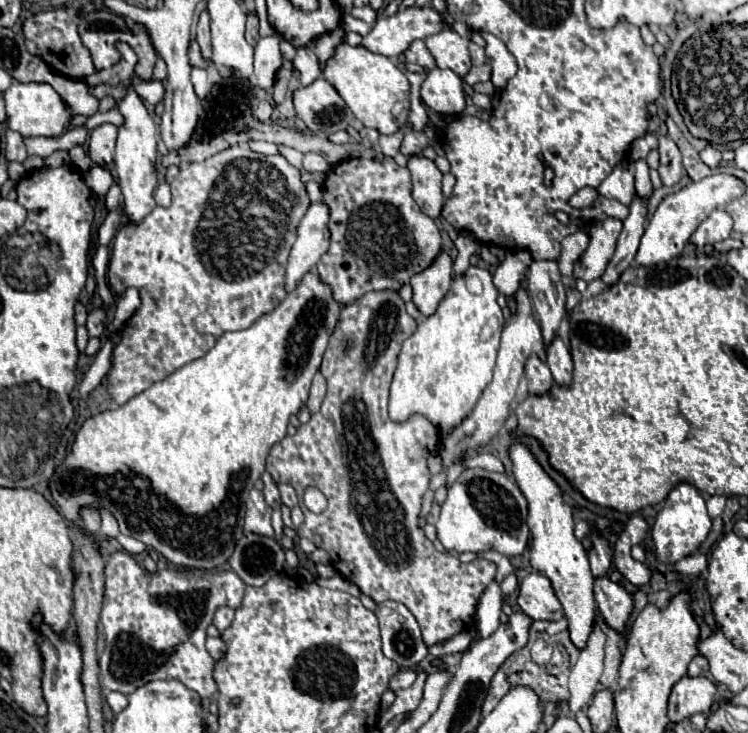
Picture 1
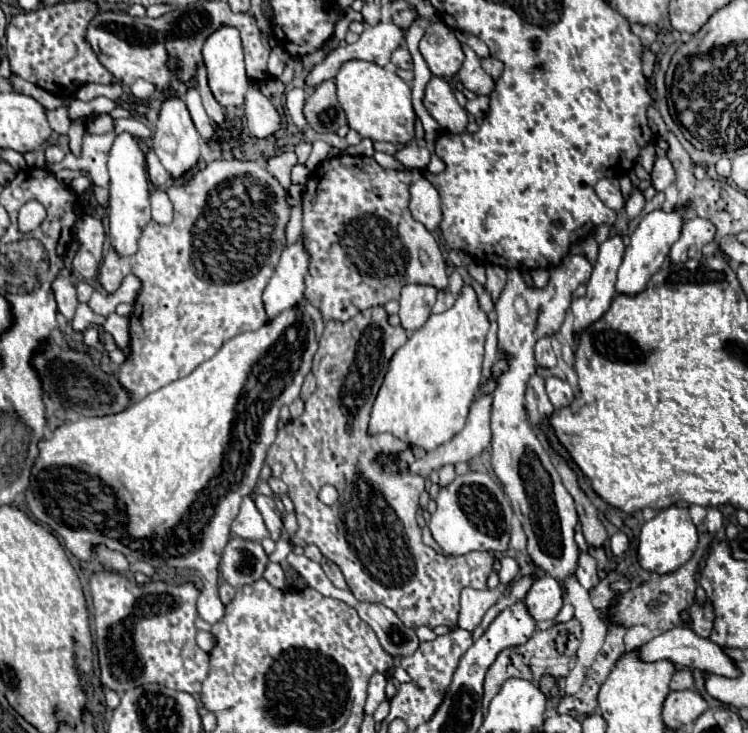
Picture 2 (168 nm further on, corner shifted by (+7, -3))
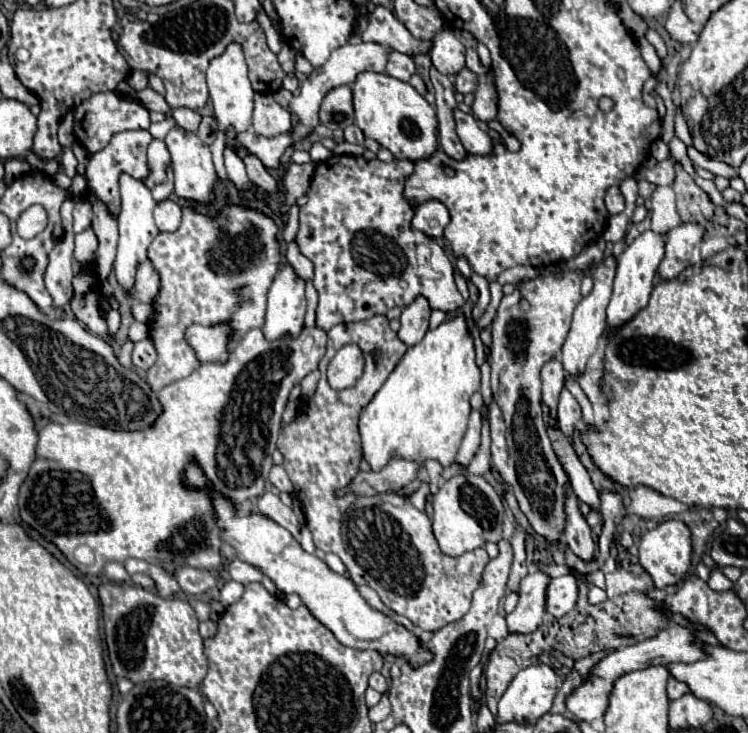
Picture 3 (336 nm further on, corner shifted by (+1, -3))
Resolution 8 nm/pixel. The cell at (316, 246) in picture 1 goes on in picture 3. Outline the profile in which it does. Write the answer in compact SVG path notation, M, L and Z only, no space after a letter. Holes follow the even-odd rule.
M286 265L278 277L272 281L268 291L268 307L264 321L264 337L268 341L298 335L304 325L306 299L304 299L304 281Z

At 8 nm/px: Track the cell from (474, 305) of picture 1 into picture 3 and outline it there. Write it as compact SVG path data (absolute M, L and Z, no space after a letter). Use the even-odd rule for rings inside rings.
M464 317L426 331L418 345L408 347L386 383L360 411L362 455L370 469L378 471L390 459L416 461L420 467L424 467L424 461L436 459L442 467L448 467L464 439L470 397L478 389L480 369L474 361L474 339L466 329Z

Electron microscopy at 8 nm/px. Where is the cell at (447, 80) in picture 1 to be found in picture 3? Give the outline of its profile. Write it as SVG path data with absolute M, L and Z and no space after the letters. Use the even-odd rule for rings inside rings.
M456 109L454 113L456 117L456 133L464 145L464 149L470 153L470 155L480 155L480 157L488 157L492 155L492 139L488 133L484 133L476 119L468 113L462 113Z

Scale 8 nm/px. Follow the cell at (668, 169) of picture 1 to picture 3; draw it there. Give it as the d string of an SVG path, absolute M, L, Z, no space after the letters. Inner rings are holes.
M668 159L668 161L660 161L656 163L654 167L642 167L638 173L636 173L636 179L646 179L654 185L670 185L674 181L676 173L674 173L674 161Z

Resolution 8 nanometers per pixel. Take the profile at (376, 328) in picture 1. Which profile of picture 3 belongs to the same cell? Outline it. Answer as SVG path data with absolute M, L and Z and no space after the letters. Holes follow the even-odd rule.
M384 315L370 317L368 321L360 323L342 323L328 331L328 351L324 359L320 361L320 383L316 387L314 397L306 403L304 411L298 419L294 419L288 425L288 435L280 435L278 449L284 455L282 467L286 469L290 481L294 483L294 493L300 499L304 511L306 511L306 525L312 532L316 547L320 547L326 553L336 553L342 563L348 569L350 579L356 585L368 585L372 587L382 603L392 609L398 615L408 617L418 629L424 631L438 631L440 627L458 621L464 617L470 609L470 599L474 589L480 585L480 577L484 571L484 565L488 563L486 549L474 549L464 553L462 557L446 557L442 555L438 541L432 533L432 523L426 513L420 513L406 497L396 493L380 493L376 497L336 497L336 489L342 489L352 475L356 475L358 461L362 457L360 449L360 435L358 435L358 413L360 409L376 395L376 391L382 387L382 383L388 379L400 357L406 353L406 345L396 337L396 333L388 327L388 319ZM346 343L356 343L366 357L366 367L362 379L344 391L336 391L326 383L326 367L334 353L344 347Z

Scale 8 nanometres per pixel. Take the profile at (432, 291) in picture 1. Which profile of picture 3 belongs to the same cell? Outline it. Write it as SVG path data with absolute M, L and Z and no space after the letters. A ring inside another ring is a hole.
M418 297L412 305L404 307L402 315L400 315L400 329L396 333L398 339L408 347L420 343L424 333L428 331L430 313L432 313L432 309L424 297Z

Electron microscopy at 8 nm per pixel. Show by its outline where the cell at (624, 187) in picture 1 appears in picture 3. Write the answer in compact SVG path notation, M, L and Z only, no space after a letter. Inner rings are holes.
M608 189L606 193L606 209L610 215L618 215L624 211L624 197L620 193L620 189Z

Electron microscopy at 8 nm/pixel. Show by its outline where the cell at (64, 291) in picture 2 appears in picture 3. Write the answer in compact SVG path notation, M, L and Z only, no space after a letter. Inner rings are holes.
M68 231L54 245L48 255L48 267L44 273L44 285L54 299L56 307L66 307L72 299L72 251L74 251L74 233Z

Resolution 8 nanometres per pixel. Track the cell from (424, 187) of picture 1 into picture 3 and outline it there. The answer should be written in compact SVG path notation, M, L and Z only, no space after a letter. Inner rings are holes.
M426 201L414 209L412 229L426 233L430 239L442 237L444 227L448 225L450 215L448 209L438 201Z

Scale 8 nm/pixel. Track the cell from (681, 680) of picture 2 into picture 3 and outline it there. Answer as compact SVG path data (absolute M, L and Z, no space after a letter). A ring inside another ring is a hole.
M668 681L668 689L666 689L666 693L668 693L668 699L670 701L674 701L674 699L680 699L682 695L686 695L688 693L688 685L684 685L684 683L680 683L680 681Z

